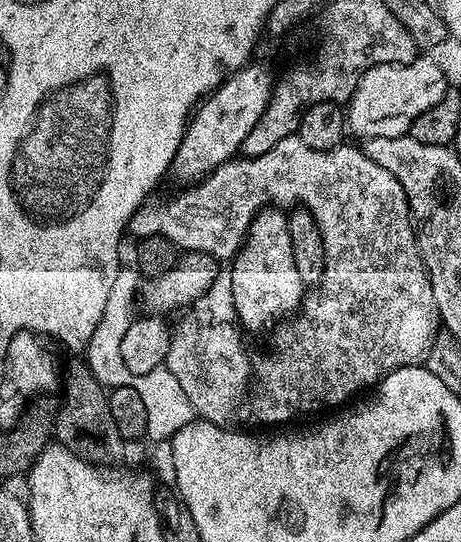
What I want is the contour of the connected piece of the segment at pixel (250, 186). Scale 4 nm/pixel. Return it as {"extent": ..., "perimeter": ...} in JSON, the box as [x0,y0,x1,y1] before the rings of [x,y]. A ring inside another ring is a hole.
{"extent":[127,135,408,271],"perimeter":[[[297,135],[279,141],[270,147],[266,155],[257,157],[237,156],[231,161],[222,163],[215,171],[202,181],[195,182],[185,193],[177,195],[173,201],[163,205],[157,199],[149,200],[141,205],[130,219],[127,232],[137,239],[162,235],[173,242],[177,250],[189,253],[207,253],[217,259],[231,259],[244,245],[244,237],[252,218],[265,207],[296,207],[309,209],[322,231],[322,239],[326,243],[326,266],[328,271],[336,267],[344,267],[346,259],[356,259],[356,251],[368,249],[366,245],[382,247],[380,241],[386,237],[402,235],[402,203],[408,203],[402,191],[402,183],[386,171],[386,167],[378,167],[374,159],[364,154],[363,148],[343,143],[332,150],[315,150],[303,143]]]}

